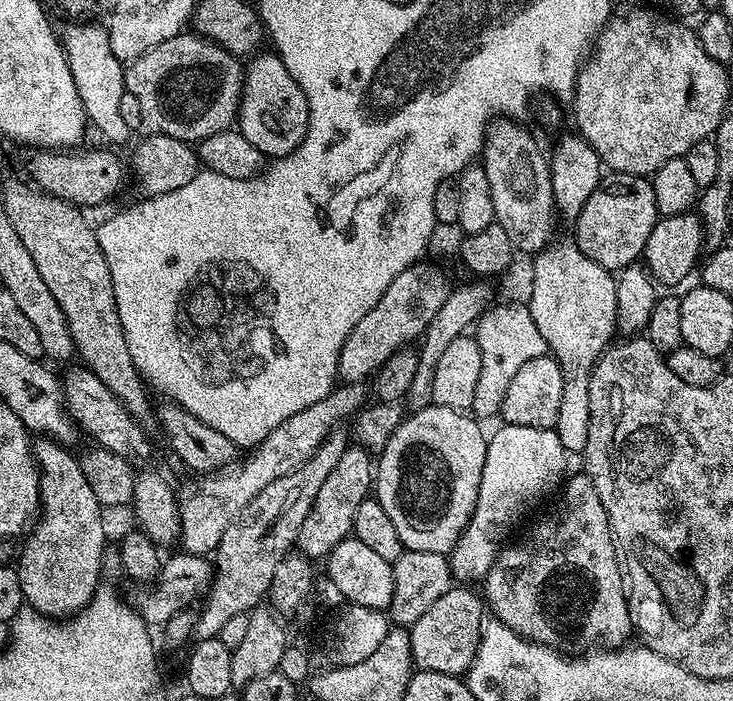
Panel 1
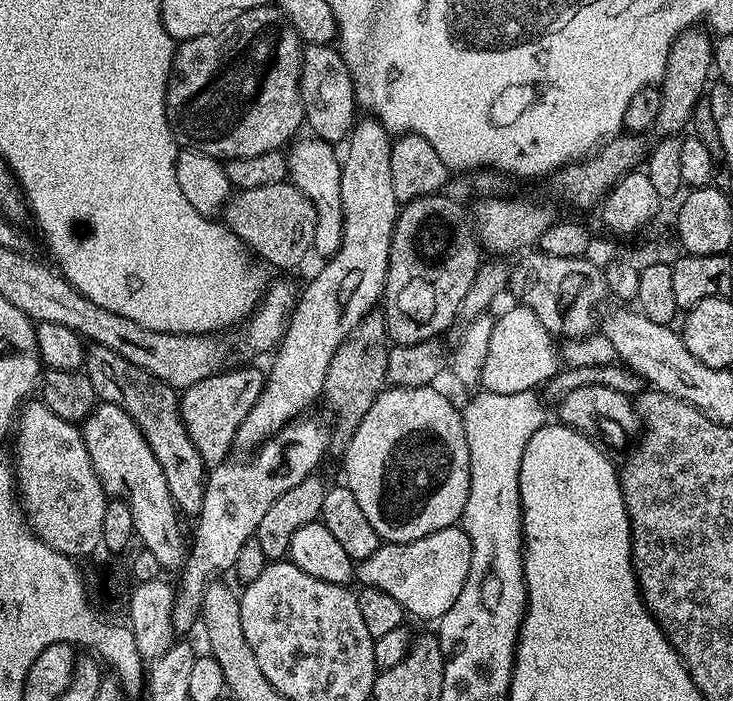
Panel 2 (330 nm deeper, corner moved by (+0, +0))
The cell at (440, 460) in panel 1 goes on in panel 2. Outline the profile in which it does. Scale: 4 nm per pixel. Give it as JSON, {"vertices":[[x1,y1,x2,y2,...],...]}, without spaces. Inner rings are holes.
{"vertices":[[436,386,385,387,377,397,342,453,346,486,358,498,362,514,378,530,381,541,405,544,426,538,438,530,459,525,470,494,470,450,466,446,464,418]]}

